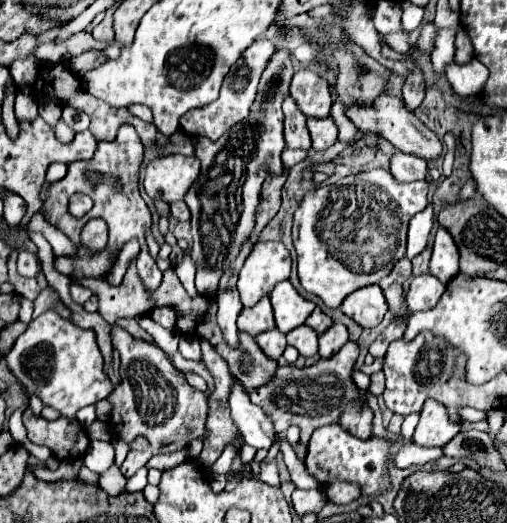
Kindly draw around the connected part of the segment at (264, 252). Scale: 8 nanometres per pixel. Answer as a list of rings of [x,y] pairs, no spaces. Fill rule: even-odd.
[[[280,241],[256,243],[238,279],[238,291],[244,307],[252,307],[264,295],[270,295],[276,283],[290,277],[290,267],[292,259],[284,243]]]

